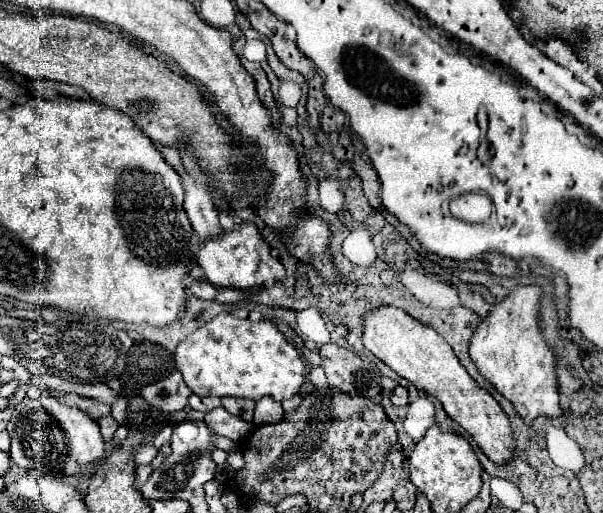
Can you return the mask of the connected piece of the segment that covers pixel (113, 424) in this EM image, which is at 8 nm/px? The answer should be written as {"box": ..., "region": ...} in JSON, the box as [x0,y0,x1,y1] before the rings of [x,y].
{"box":[97,416,121,440],"region":[[[113,416],[99,418],[97,422],[99,422],[99,426],[101,426],[101,434],[103,434],[103,438],[105,438],[105,440],[109,440],[109,436],[113,436],[113,434],[115,434],[115,430],[121,426]]]}

